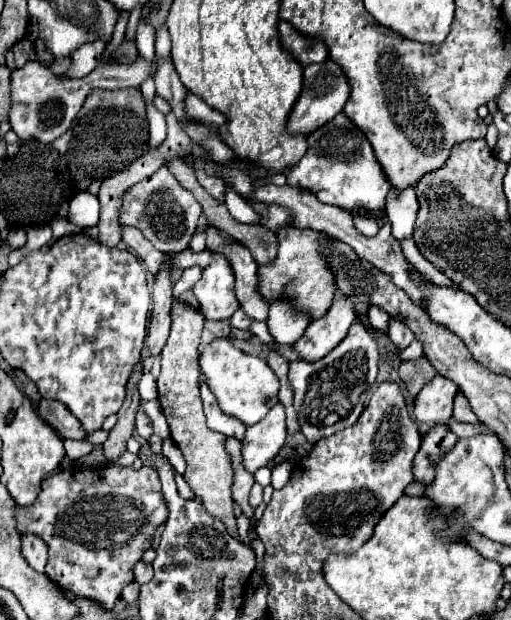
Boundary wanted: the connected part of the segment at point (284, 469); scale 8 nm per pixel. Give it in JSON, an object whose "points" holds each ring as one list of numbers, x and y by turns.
{"points":[[290,462,278,464,278,466,272,470,272,488,274,488,274,490,280,490,280,488,288,482,290,474,292,474,292,464,290,464]]}

